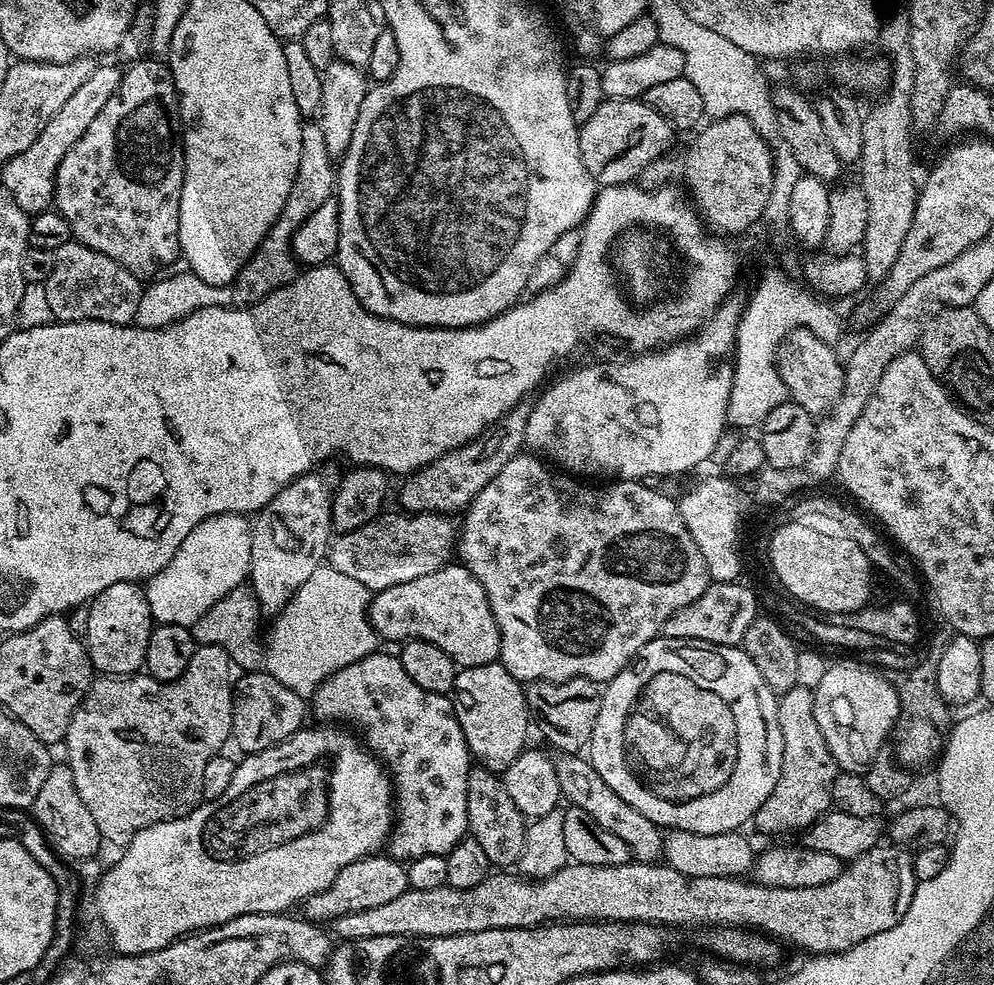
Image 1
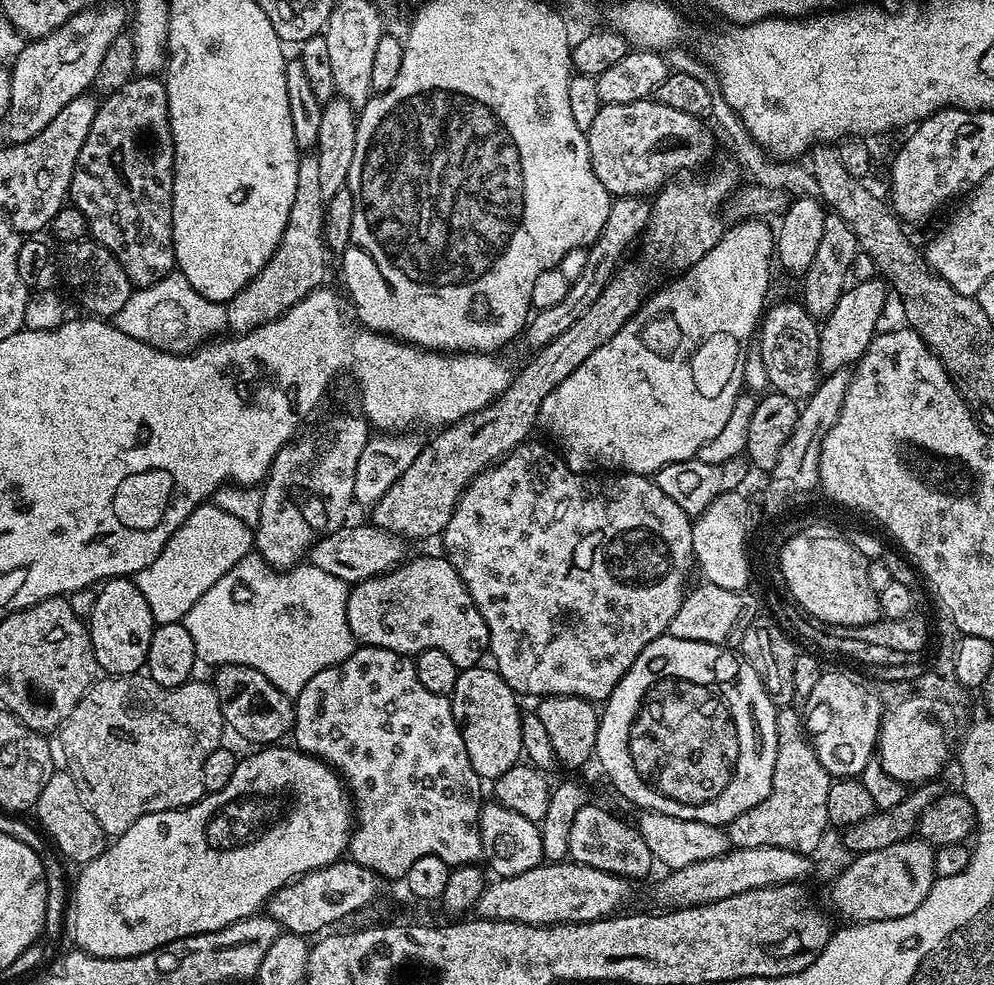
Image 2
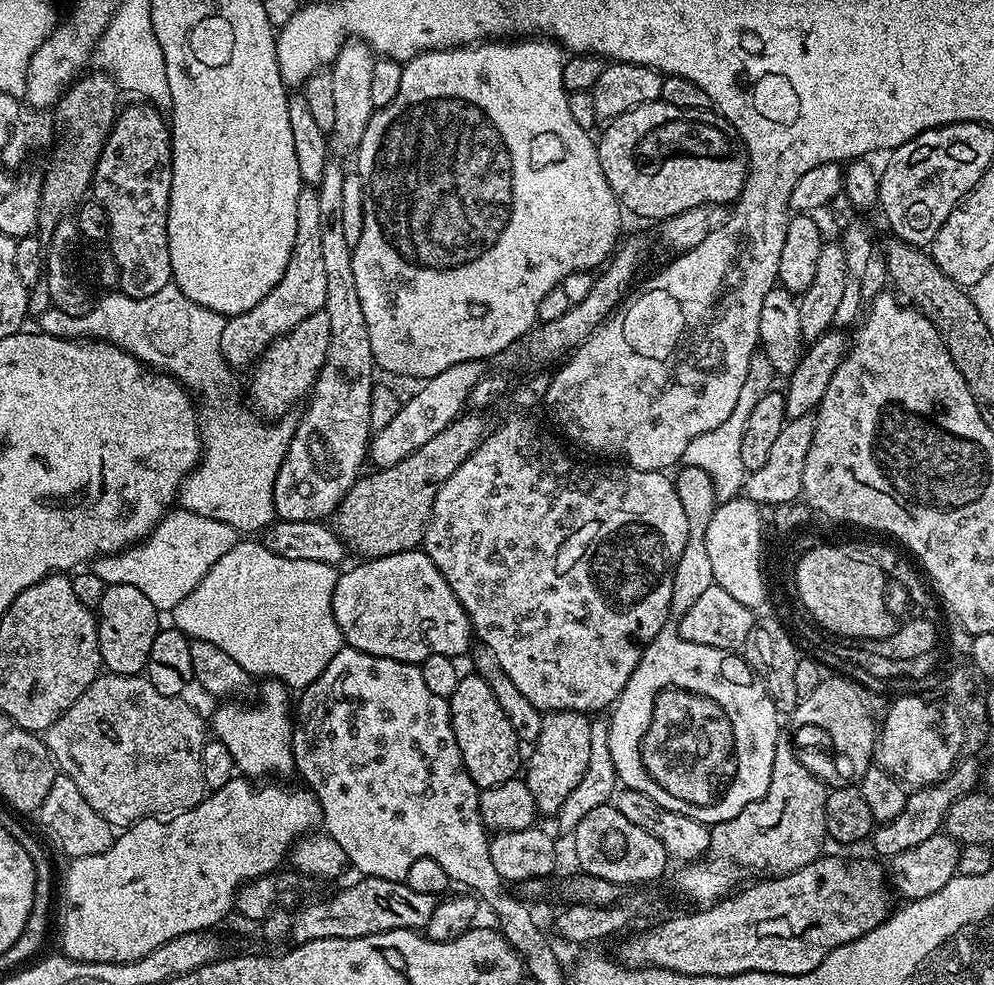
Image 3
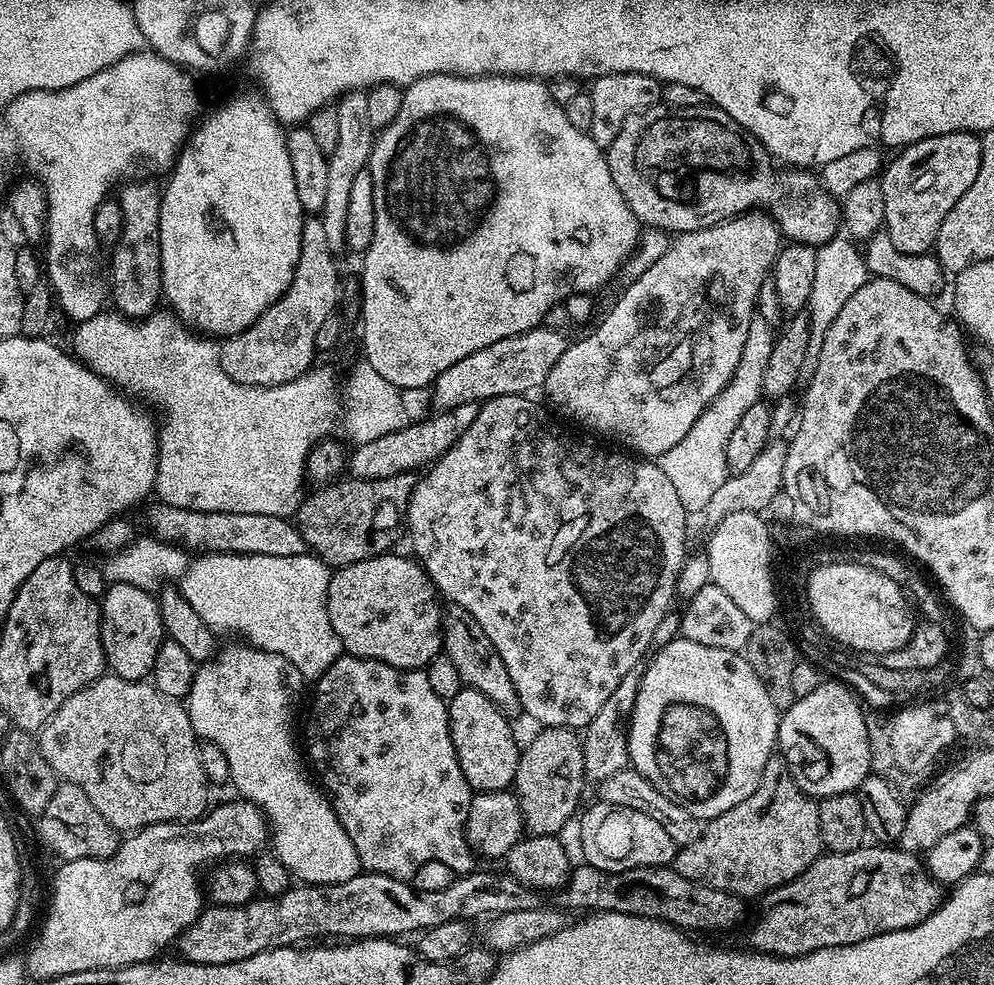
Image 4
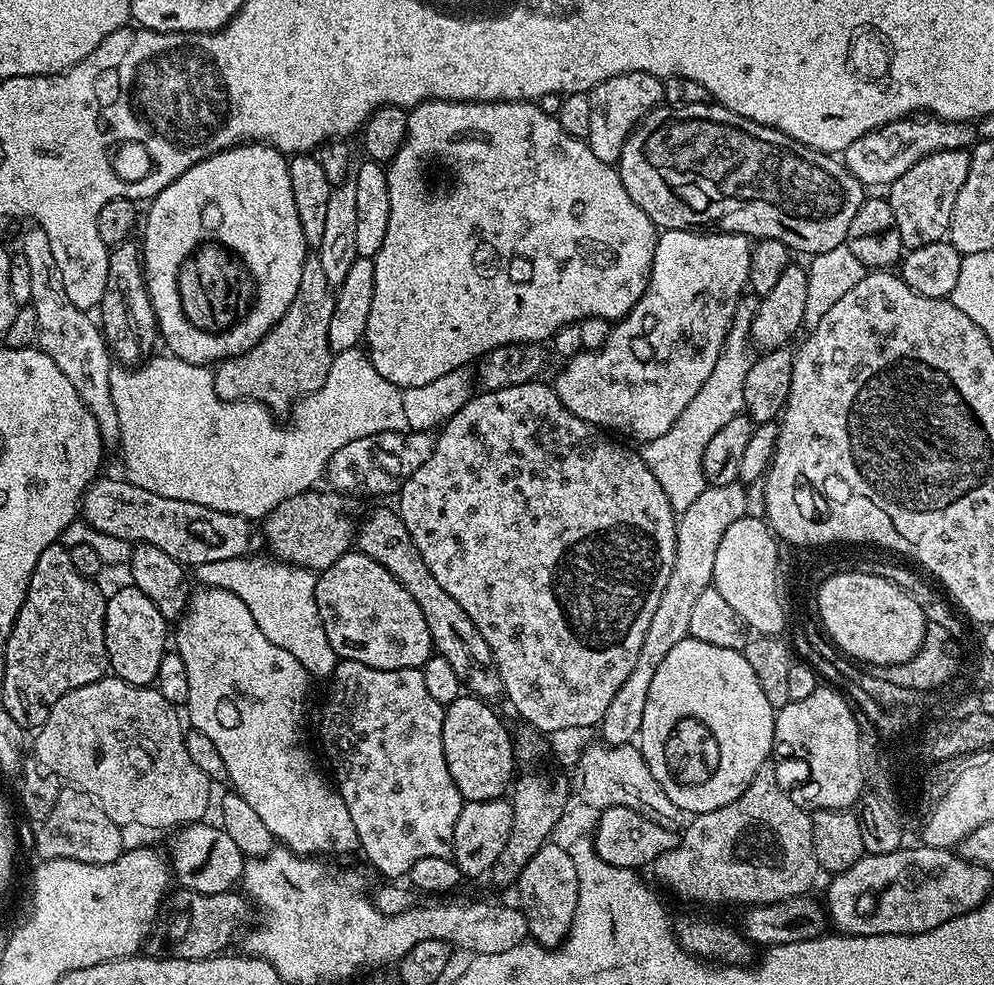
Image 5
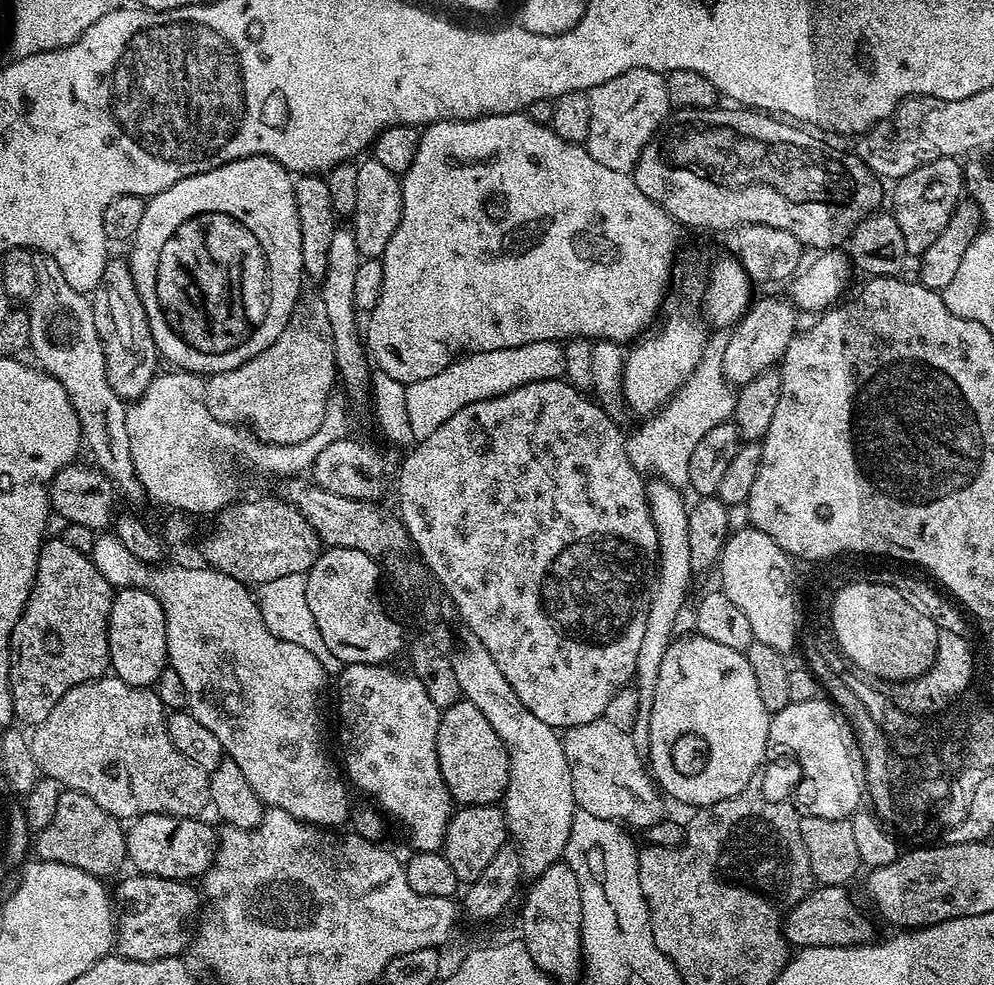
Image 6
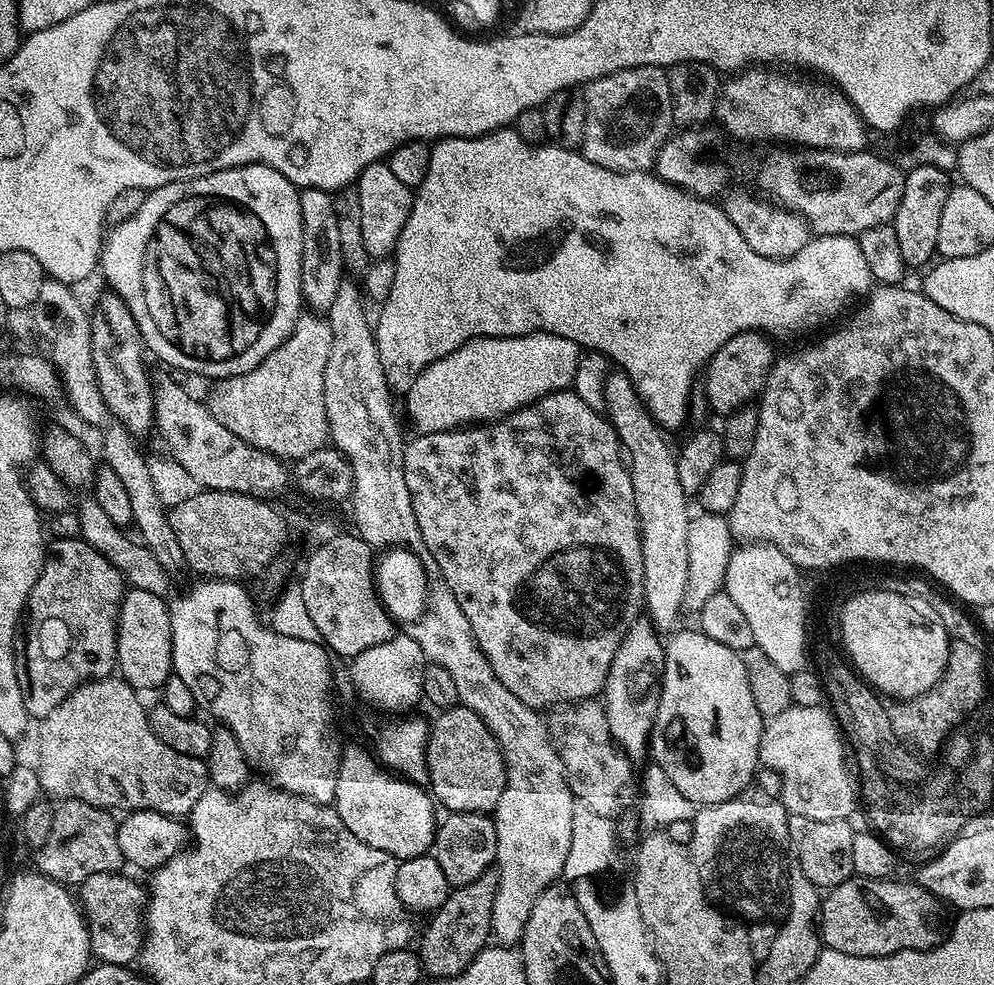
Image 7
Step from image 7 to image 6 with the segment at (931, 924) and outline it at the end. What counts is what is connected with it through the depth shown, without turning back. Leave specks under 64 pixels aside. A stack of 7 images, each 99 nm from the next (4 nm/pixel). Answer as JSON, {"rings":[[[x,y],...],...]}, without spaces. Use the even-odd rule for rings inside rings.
{"rings":[[[826,884],[813,887],[803,898],[782,916],[784,938],[793,949],[817,948],[818,946],[842,946],[867,944],[873,939],[872,924],[860,913],[858,905],[852,901],[847,887]]]}

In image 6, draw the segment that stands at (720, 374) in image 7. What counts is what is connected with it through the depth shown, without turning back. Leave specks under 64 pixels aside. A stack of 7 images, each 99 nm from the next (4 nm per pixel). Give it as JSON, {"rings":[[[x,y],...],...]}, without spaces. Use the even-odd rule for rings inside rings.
{"rings":[[[764,296],[761,300],[753,299],[748,311],[744,313],[744,317],[736,321],[734,327],[727,333],[728,341],[726,342],[726,354],[722,358],[722,370],[729,384],[733,386],[745,384],[750,382],[750,378],[758,378],[758,374],[779,365],[780,359],[786,354],[786,346],[790,346],[793,336],[798,331],[797,309],[785,297],[784,300],[780,296]]]}

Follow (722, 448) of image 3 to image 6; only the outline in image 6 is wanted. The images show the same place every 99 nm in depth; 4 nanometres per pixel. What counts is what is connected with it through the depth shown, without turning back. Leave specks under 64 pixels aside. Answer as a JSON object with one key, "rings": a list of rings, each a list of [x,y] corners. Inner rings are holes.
{"rings":[[[713,331],[690,378],[686,378],[686,382],[659,412],[641,423],[644,425],[637,432],[629,431],[625,435],[626,454],[635,468],[650,468],[656,472],[654,474],[659,479],[679,490],[687,485],[690,454],[698,446],[699,439],[714,426],[727,424],[732,419],[736,392],[722,370],[722,358],[726,354],[727,341],[728,337],[723,331]]]}

